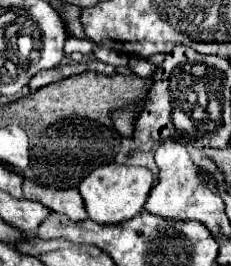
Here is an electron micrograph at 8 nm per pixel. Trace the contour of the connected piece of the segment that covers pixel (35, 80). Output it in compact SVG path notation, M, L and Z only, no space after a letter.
M54 67L54 69L46 69L46 71L40 71L36 73L32 79L30 79L30 89L36 91L48 83L56 83L56 81L62 81L64 75L60 73L60 67Z

